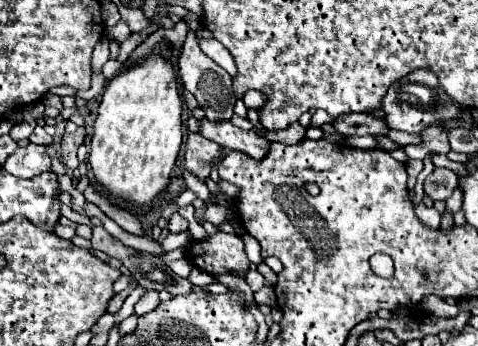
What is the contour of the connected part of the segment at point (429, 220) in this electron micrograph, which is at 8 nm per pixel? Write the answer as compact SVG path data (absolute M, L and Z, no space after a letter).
M423 204L415 206L415 214L417 218L431 230L437 230L439 228L439 220L441 220L441 214L435 210L435 208L425 208Z

